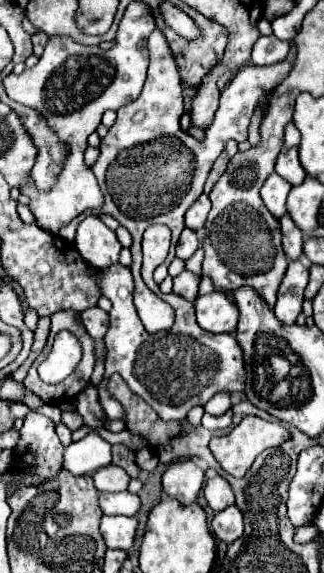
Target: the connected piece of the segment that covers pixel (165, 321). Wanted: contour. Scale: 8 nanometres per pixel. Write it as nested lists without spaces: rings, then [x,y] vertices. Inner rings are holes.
[[[154,30],[150,34],[150,38],[148,38],[150,66],[148,66],[148,78],[146,78],[144,90],[138,96],[138,100],[134,100],[134,102],[130,102],[130,104],[126,104],[126,106],[122,106],[118,110],[118,118],[116,118],[114,126],[108,130],[106,138],[100,144],[100,158],[92,166],[92,172],[98,178],[100,188],[104,192],[104,204],[98,208],[98,212],[104,212],[104,214],[110,214],[112,218],[116,218],[120,222],[120,226],[124,226],[132,234],[132,240],[134,240],[132,248],[130,248],[132,250],[132,266],[130,266],[130,270],[138,278],[138,280],[134,280],[134,284],[136,284],[136,288],[134,288],[134,306],[136,306],[138,316],[140,316],[146,330],[158,332],[158,330],[170,328],[172,322],[174,322],[174,310],[164,300],[160,300],[156,294],[150,296],[150,288],[144,284],[140,272],[142,266],[142,232],[152,224],[166,224],[172,230],[172,250],[170,250],[168,258],[154,272],[154,280],[160,284],[168,276],[168,272],[166,272],[168,264],[174,260],[174,246],[178,242],[180,232],[184,230],[184,214],[198,200],[198,196],[202,194],[204,182],[208,178],[208,172],[210,172],[214,160],[220,156],[220,152],[224,150],[224,146],[226,146],[226,142],[230,138],[236,138],[238,142],[246,140],[248,124],[250,124],[250,118],[252,118],[252,112],[254,112],[256,104],[260,102],[260,98],[264,94],[270,94],[288,76],[288,72],[292,68],[292,62],[294,62],[294,50],[296,48],[292,44],[292,50],[290,50],[288,58],[284,62],[280,62],[280,64],[274,64],[274,66],[244,66],[244,68],[240,68],[236,72],[236,76],[230,80],[230,84],[222,90],[220,106],[216,110],[214,122],[204,130],[206,138],[196,140],[196,138],[192,138],[190,134],[186,134],[180,128],[182,82],[180,82],[180,76],[178,76],[178,70],[176,70],[176,64],[174,64],[174,56],[172,56],[172,52],[168,48],[168,42],[166,42],[166,38],[162,36],[160,30]]]

